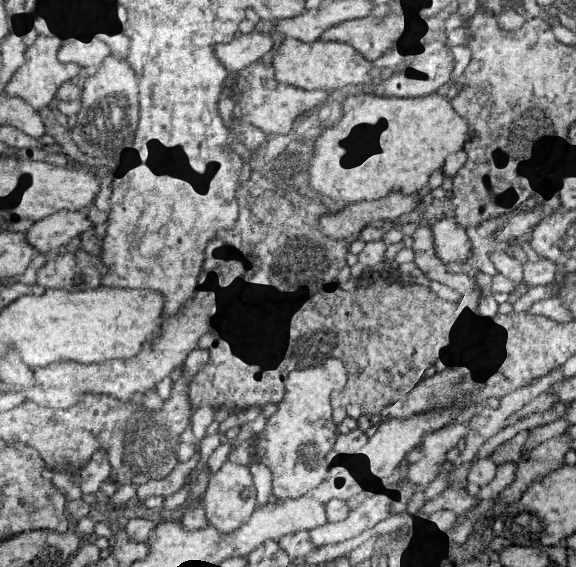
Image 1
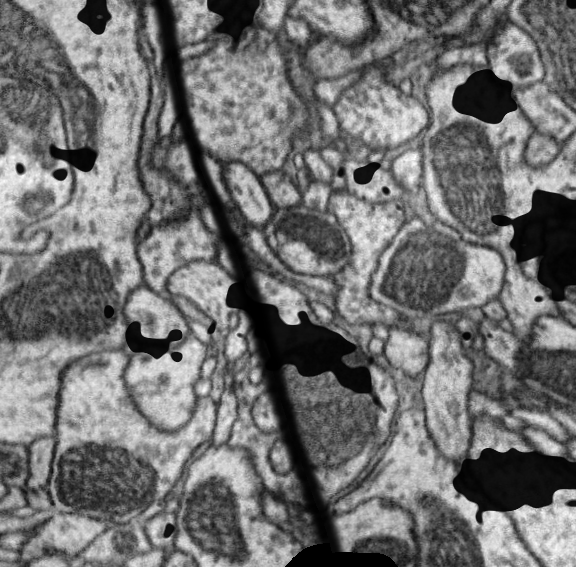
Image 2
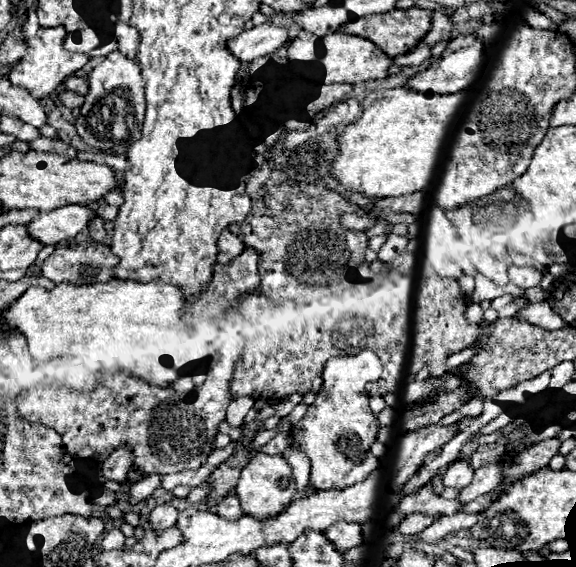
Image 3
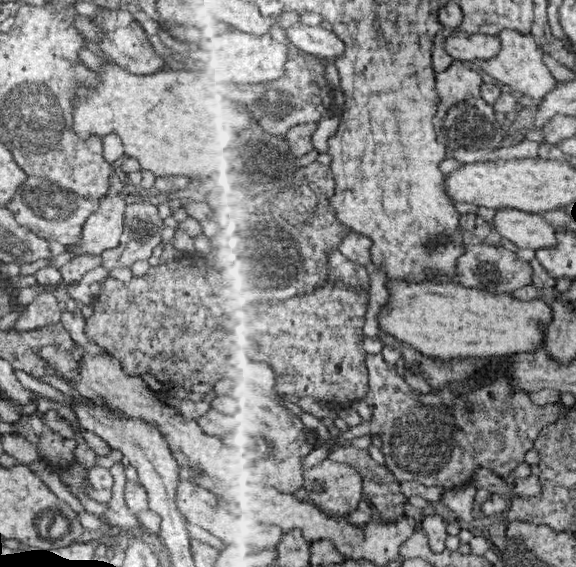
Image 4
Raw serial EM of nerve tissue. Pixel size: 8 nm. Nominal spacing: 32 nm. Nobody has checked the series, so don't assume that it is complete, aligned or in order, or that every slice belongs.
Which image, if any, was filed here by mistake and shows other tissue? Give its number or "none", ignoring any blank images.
2

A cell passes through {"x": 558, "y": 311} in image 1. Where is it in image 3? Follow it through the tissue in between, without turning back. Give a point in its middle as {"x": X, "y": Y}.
{"x": 540, "y": 314}

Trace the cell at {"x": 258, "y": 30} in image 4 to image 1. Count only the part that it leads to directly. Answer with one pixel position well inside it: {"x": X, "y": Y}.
{"x": 309, "y": 27}

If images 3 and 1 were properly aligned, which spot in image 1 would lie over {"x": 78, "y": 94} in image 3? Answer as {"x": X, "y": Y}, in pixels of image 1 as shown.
{"x": 73, "y": 103}

